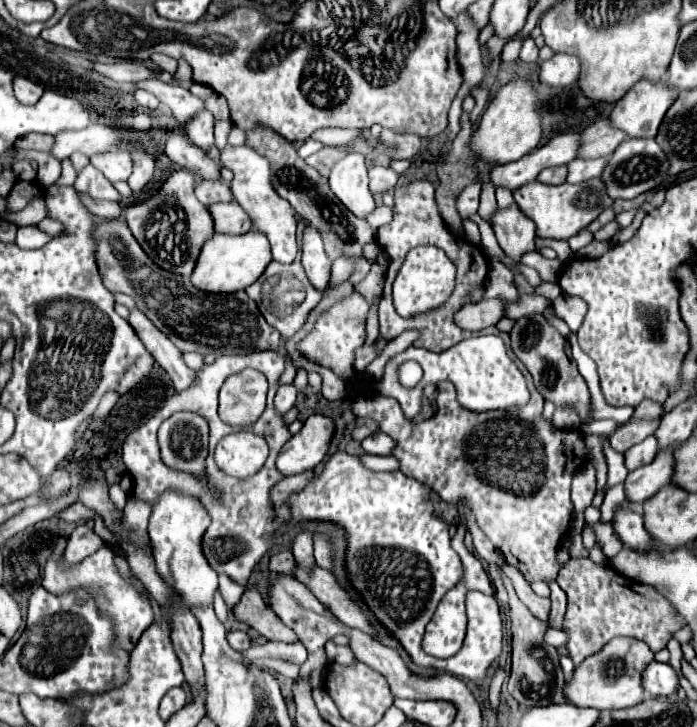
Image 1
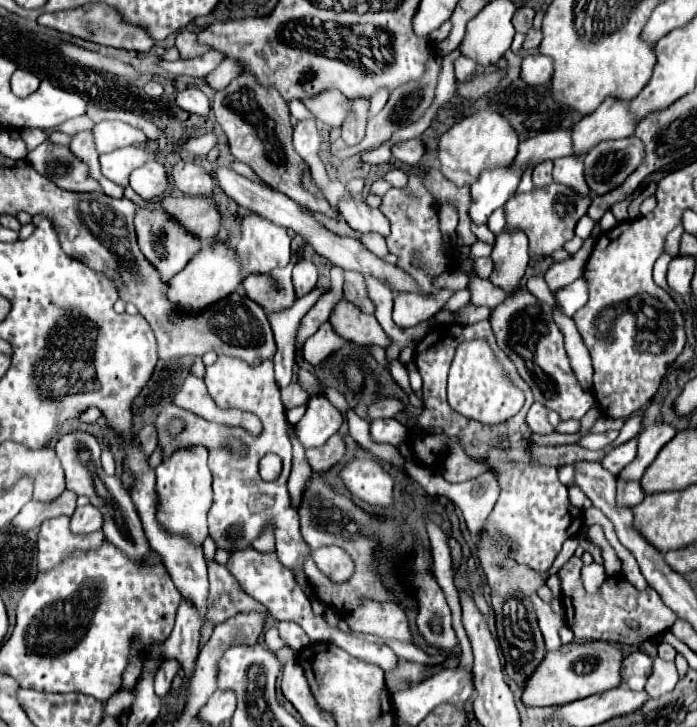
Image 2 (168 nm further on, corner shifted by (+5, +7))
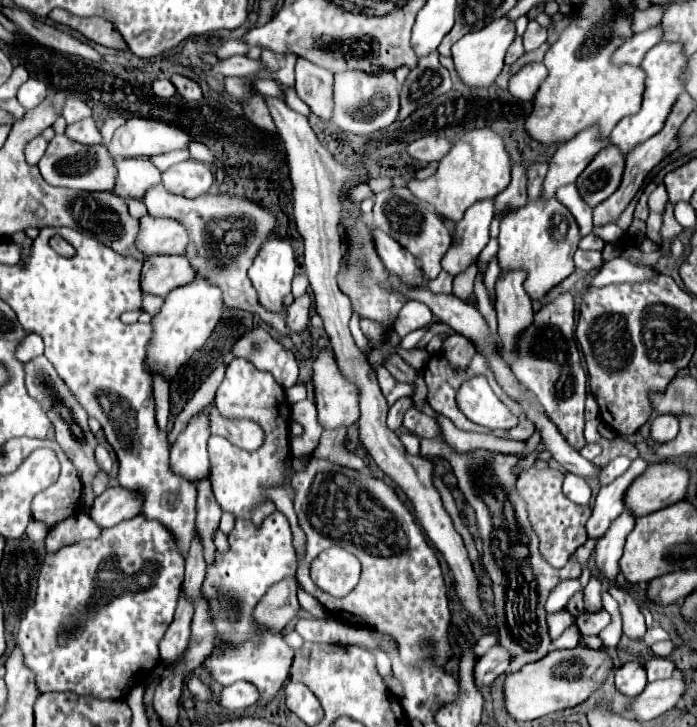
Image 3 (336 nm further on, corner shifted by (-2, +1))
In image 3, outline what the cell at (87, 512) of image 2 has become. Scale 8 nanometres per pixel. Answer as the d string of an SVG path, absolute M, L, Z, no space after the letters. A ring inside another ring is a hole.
M120 486L104 490L92 504L90 518L102 528L112 528L124 520L134 518L140 512L140 498Z

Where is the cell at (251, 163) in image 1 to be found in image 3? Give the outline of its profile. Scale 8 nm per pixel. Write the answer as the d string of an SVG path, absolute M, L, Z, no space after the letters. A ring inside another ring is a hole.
M276 236L268 238L248 270L252 286L266 308L282 310L282 298L290 292L294 270L296 258L290 242Z

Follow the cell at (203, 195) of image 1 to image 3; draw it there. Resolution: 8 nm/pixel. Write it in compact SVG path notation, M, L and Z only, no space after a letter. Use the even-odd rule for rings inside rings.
M186 160L162 172L162 182L166 190L170 190L172 194L180 194L186 198L198 198L200 194L210 192L216 178L214 178L214 172L208 168L208 164Z

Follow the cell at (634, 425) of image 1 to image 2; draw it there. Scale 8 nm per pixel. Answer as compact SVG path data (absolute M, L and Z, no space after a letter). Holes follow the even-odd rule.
M609 430L609 432L603 432L603 434L595 434L595 432L589 432L585 434L577 444L581 448L587 448L587 450L601 450L605 448L607 444L613 444L617 438L617 432L615 430Z

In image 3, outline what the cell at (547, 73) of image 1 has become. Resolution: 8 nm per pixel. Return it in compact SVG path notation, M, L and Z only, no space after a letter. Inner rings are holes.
M526 64L524 68L520 68L516 76L512 76L508 90L516 98L532 100L546 76L548 76L548 70L544 64Z

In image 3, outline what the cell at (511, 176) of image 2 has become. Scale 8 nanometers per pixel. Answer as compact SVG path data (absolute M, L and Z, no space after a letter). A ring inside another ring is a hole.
M494 198L472 204L464 218L456 224L456 242L442 260L442 268L450 274L460 274L490 240L490 222L494 218Z

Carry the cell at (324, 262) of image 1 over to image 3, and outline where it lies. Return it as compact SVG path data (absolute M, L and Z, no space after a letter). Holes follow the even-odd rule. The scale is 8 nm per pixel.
M306 292L300 298L296 298L286 310L288 310L288 328L292 332L300 332L308 326L308 314L310 314L310 306L312 306L312 296Z

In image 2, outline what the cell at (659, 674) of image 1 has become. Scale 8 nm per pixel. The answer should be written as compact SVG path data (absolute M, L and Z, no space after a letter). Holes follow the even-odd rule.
M631 652L625 656L621 666L621 682L633 690L641 690L647 682L647 676L651 672L653 658L645 652Z

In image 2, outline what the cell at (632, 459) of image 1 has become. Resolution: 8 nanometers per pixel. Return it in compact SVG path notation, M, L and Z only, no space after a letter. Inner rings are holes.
M631 438L629 442L615 446L603 460L601 466L605 470L609 470L611 474L621 472L621 468L625 468L625 464L629 464L633 458L637 456L637 438Z

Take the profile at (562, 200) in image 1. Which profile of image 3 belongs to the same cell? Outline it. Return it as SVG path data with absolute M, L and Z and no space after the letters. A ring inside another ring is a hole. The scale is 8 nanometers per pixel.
M556 198L534 200L514 212L508 212L502 218L498 236L498 260L502 270L524 268L528 272L524 288L532 300L540 300L552 286L560 284L574 272L572 256L580 238L582 236L580 228L576 226L576 218L572 218L570 210L562 202Z

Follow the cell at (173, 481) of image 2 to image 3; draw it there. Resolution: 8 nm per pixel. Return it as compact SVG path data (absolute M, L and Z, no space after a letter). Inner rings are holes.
M192 416L188 428L178 436L170 450L170 470L176 476L194 484L198 484L204 478L210 478L210 458L206 448L208 438L210 432L206 416Z

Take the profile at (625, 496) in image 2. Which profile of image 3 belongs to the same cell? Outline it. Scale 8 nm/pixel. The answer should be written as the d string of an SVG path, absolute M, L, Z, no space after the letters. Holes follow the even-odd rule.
M624 510L624 514L620 514L620 518L616 518L616 522L612 522L612 526L608 528L608 534L604 534L604 538L600 538L596 544L594 558L596 558L600 578L606 584L614 584L614 580L616 580L618 560L620 560L626 536L632 532L634 520L636 520L636 516L632 514L632 510Z

